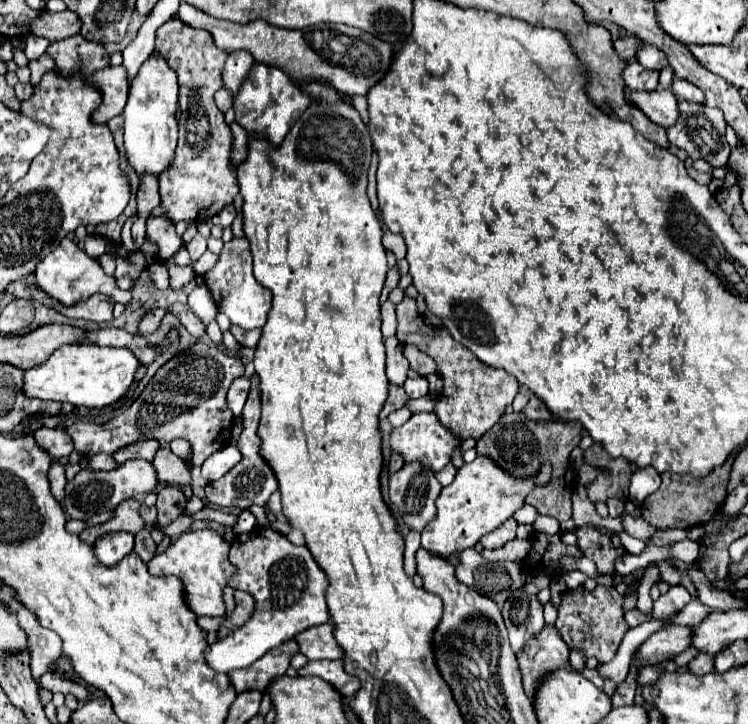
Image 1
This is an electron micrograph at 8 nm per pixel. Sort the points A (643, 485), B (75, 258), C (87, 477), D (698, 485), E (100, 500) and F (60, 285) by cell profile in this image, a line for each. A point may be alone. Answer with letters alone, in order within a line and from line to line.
A
B F
C E
D

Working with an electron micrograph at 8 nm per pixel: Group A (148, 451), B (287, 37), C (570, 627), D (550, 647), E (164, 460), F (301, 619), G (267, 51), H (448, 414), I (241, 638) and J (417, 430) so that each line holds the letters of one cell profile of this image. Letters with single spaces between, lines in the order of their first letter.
A
B G
C
D
E
F I
H
J

